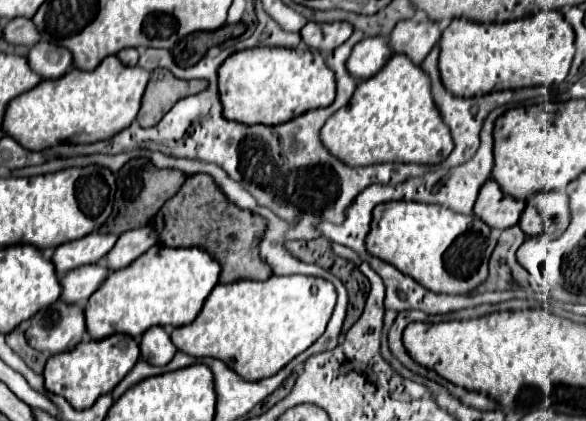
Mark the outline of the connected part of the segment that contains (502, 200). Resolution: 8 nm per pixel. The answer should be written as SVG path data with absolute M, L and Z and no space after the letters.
M488 179L478 193L474 215L480 217L492 229L508 229L518 223L524 205L526 201L504 195L498 183L494 179Z

